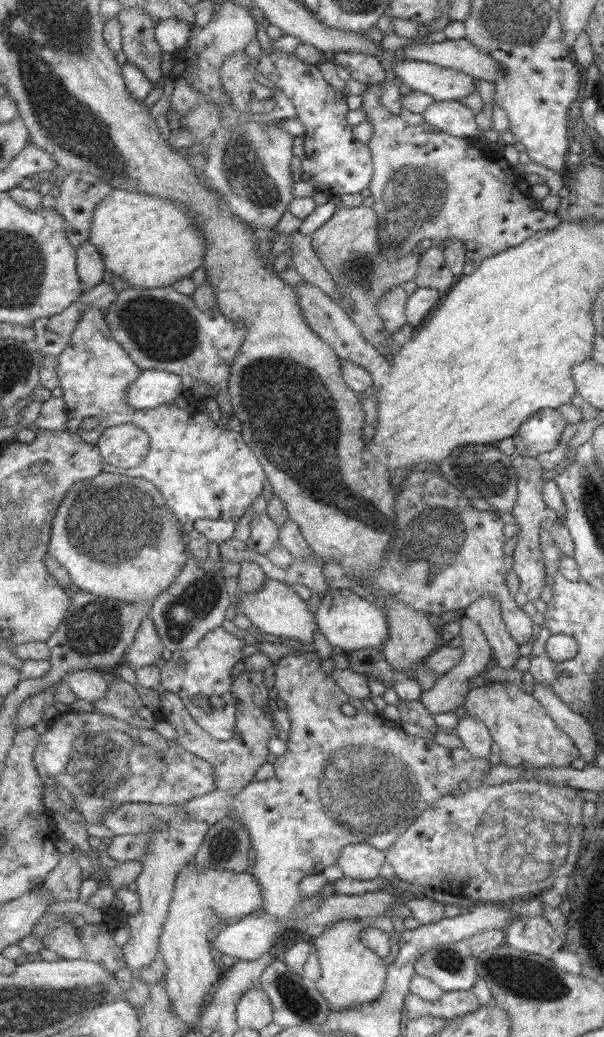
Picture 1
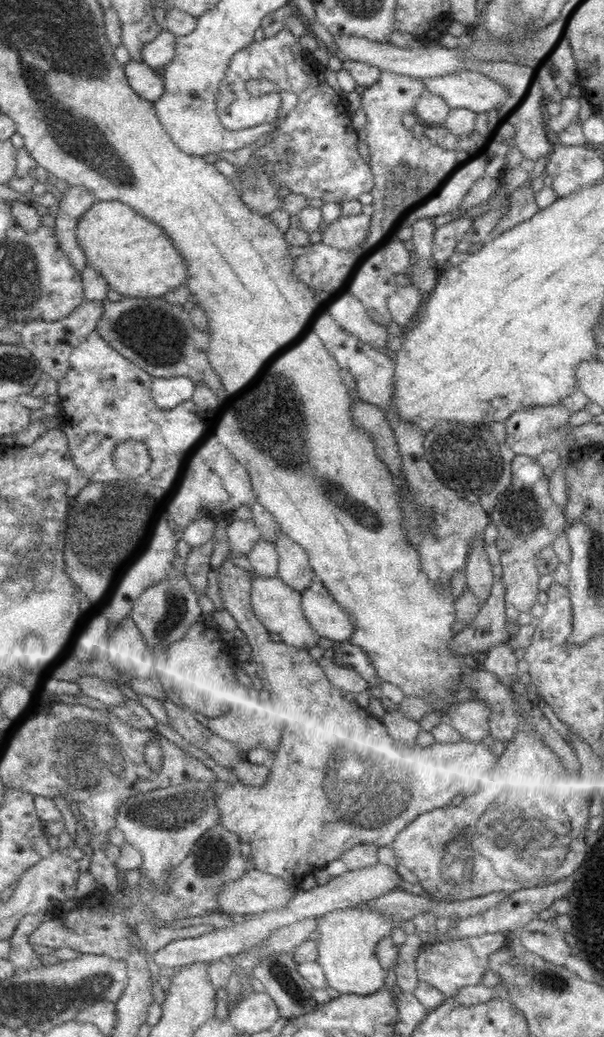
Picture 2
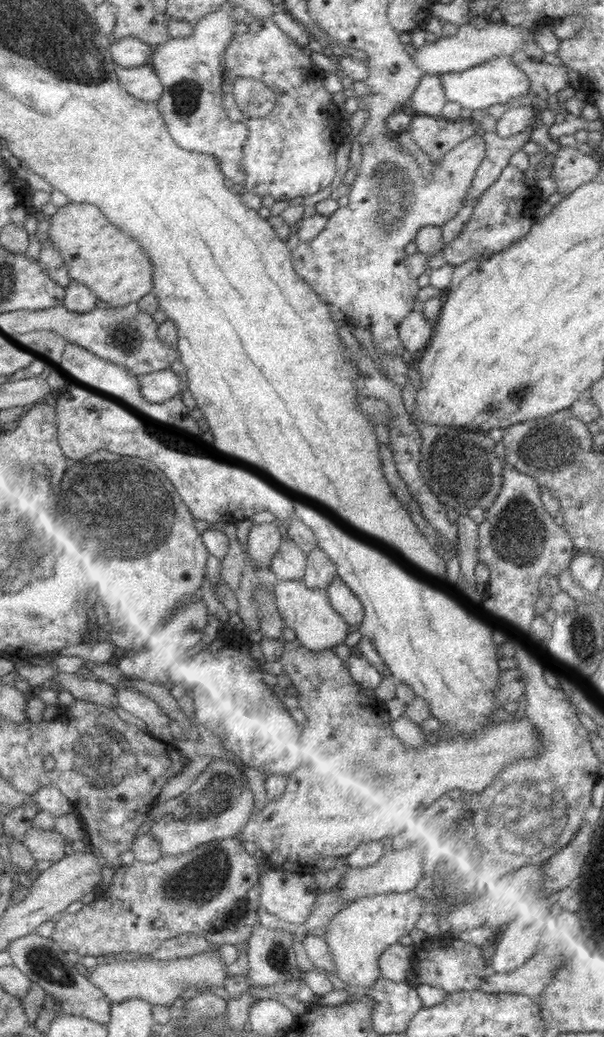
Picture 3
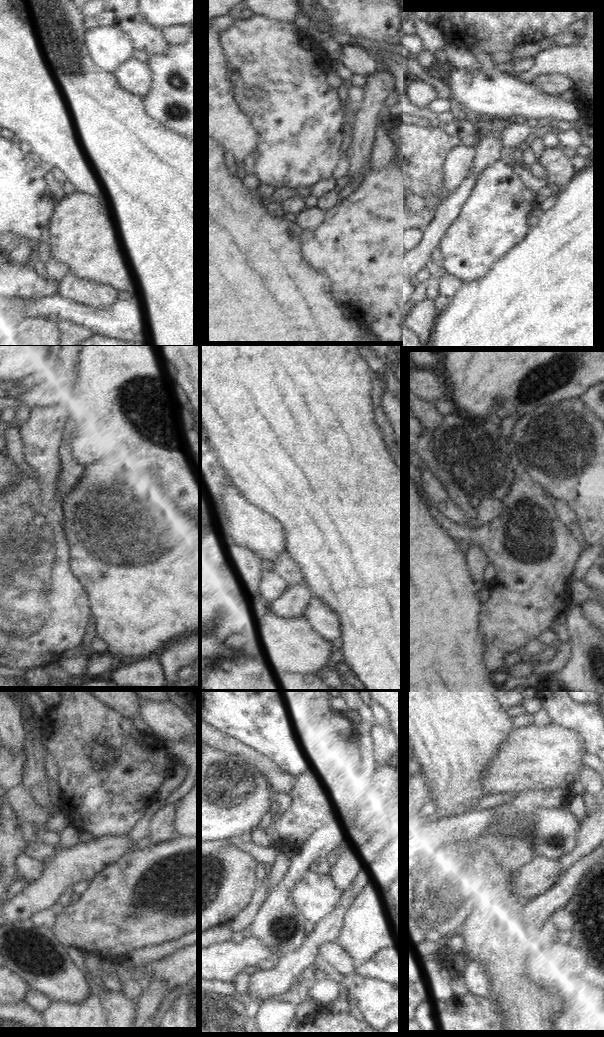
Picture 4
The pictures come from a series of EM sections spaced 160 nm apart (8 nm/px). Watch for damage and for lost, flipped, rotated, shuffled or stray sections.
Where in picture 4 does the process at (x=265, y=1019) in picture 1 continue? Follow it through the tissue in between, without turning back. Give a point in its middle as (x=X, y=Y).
(x=273, y=1017)

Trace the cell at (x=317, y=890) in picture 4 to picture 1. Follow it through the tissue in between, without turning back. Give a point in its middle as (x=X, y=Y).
(x=202, y=898)

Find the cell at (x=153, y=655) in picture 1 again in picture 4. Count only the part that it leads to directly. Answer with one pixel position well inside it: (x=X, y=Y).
(x=148, y=675)

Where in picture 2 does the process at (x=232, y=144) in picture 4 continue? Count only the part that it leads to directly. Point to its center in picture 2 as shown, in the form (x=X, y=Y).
(x=189, y=111)

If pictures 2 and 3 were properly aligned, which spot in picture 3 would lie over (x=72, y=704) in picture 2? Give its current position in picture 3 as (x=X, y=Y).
(x=92, y=708)

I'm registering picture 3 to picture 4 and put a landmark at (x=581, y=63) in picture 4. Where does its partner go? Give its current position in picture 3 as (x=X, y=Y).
(x=593, y=54)

